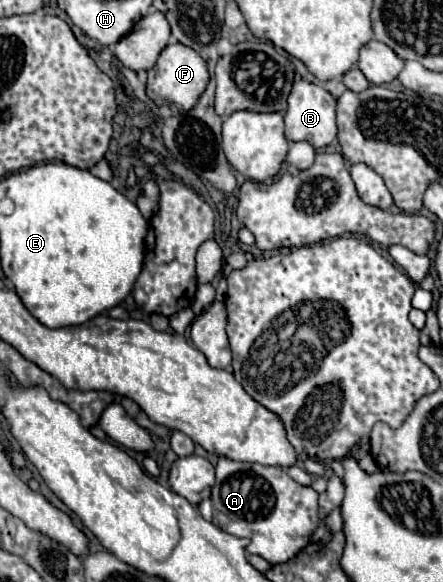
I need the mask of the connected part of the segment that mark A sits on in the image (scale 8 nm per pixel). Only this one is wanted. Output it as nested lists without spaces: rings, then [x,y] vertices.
[[[219,457],[215,477],[211,497],[199,503],[199,511],[225,533],[251,539],[249,553],[261,555],[271,565],[277,565],[295,557],[311,541],[319,525],[317,493],[293,481],[285,469]]]

